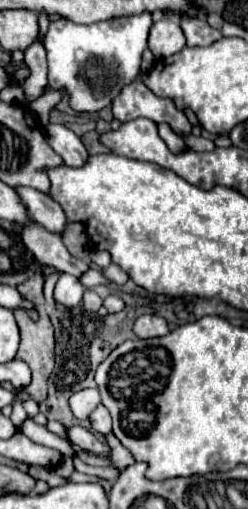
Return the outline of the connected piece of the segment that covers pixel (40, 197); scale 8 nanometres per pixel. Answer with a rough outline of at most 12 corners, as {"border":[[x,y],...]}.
{"border":[[17,187],[29,215],[47,231],[63,235],[67,217],[49,195]]}

